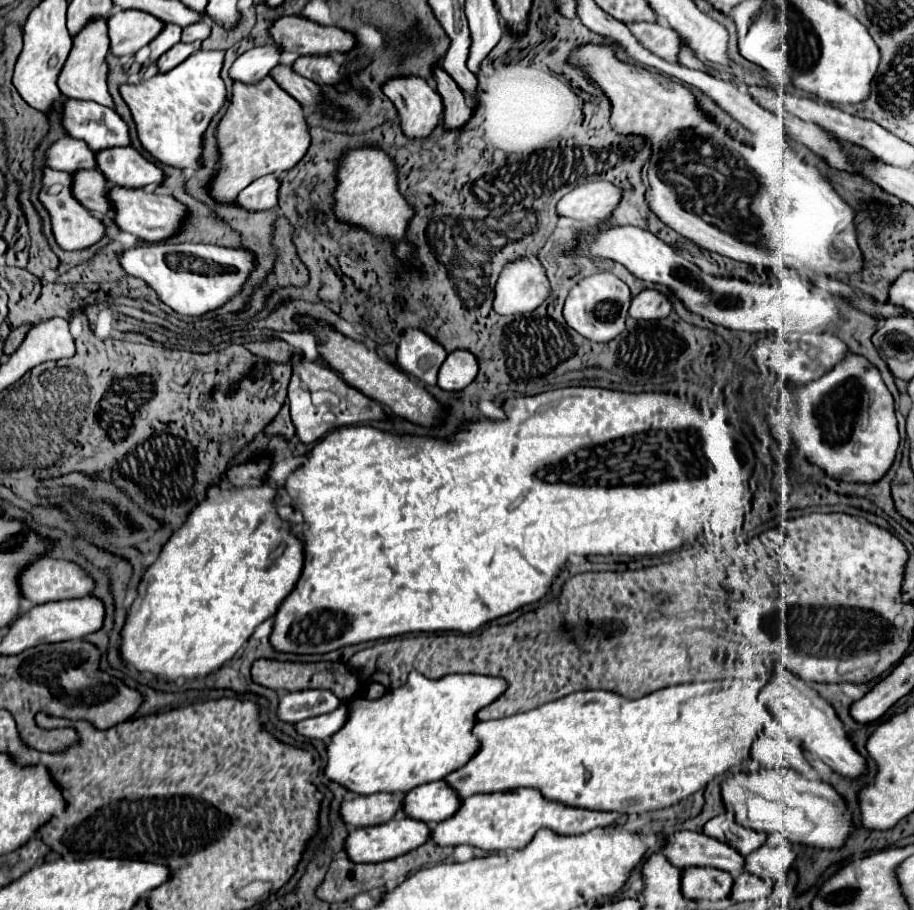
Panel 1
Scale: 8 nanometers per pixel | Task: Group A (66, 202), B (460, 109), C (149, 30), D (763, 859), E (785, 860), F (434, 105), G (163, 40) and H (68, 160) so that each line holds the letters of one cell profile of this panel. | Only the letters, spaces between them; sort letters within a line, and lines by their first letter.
A
B
C
D E
F
G
H

